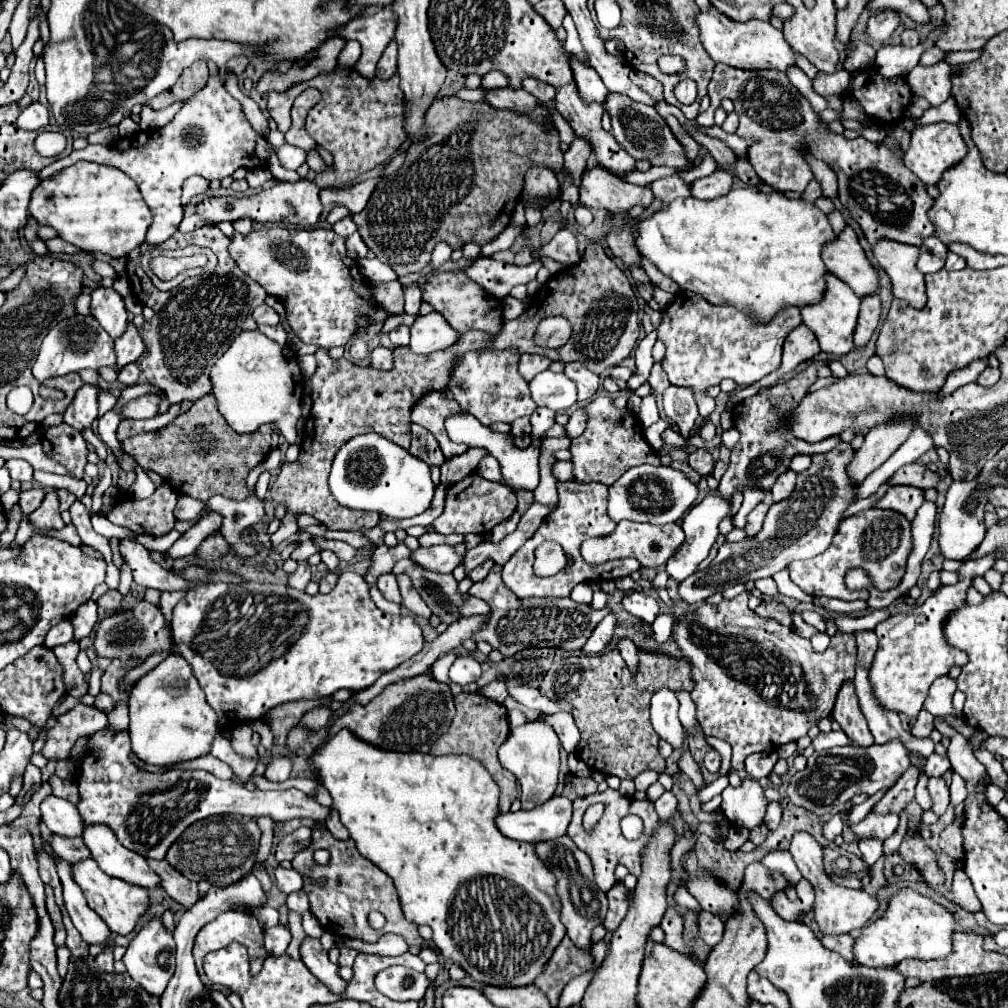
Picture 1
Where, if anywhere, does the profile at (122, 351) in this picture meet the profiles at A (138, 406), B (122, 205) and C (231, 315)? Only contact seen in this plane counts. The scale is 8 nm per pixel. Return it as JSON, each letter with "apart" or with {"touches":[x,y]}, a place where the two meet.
{"A":"apart","B":"apart","C":{"touches":[142,338]}}

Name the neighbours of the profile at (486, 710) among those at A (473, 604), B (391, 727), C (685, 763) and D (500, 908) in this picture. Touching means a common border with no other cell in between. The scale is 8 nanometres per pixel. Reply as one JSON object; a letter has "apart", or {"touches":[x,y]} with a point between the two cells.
{"A":"apart","B":{"touches":[449,726]},"C":"apart","D":{"touches":[479,763]}}

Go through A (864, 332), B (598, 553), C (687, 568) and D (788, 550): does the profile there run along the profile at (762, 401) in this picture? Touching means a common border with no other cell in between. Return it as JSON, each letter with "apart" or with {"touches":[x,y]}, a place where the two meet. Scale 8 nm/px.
{"A":"apart","B":"apart","C":{"touches":[720,493]},"D":{"touches":[828,451]}}

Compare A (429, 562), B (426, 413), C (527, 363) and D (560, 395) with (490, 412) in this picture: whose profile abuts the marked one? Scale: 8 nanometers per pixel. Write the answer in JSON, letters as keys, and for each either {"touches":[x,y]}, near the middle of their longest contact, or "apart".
{"A":"apart","B":{"touches":[458,404]},"C":{"touches":[518,371]},"D":{"touches":[530,394]}}

